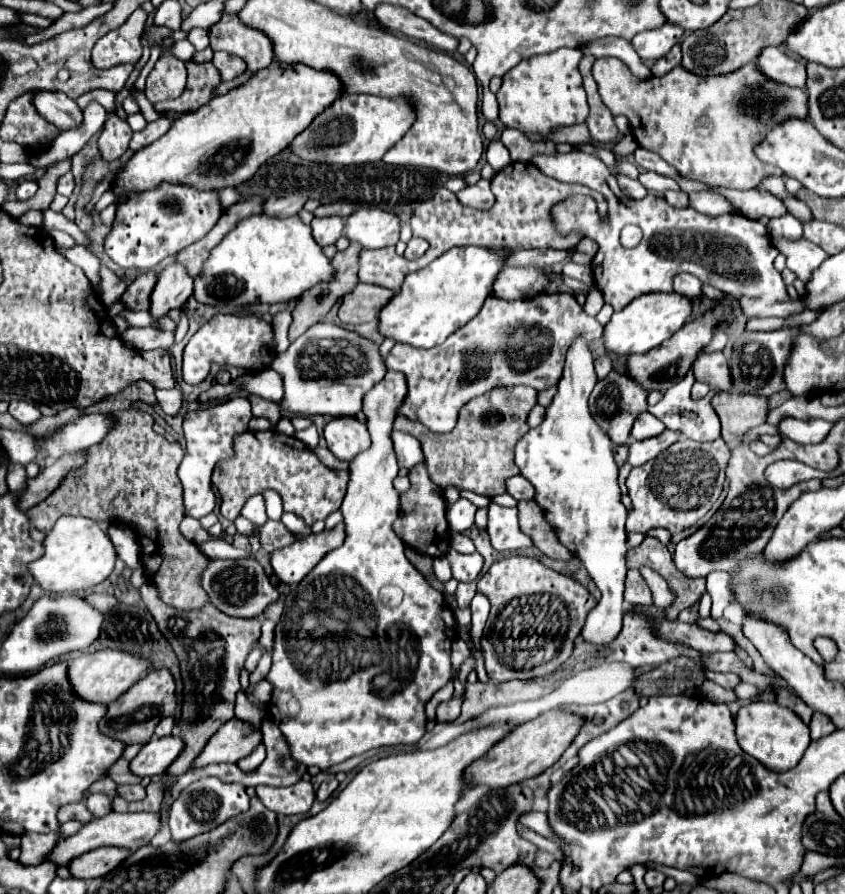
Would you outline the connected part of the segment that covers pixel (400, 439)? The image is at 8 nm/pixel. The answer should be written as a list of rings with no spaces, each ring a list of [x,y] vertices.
[[[393,432],[391,438],[393,438],[399,468],[411,470],[417,464],[425,462],[425,456],[423,456],[423,450],[421,450],[421,444],[417,438],[413,438],[411,434],[405,434],[405,432]]]

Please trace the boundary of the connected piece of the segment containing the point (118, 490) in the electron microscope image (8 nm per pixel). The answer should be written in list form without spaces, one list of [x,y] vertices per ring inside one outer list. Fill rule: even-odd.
[[[127,408],[113,410],[111,414],[117,424],[97,446],[83,450],[85,462],[81,468],[71,470],[57,490],[27,510],[29,522],[41,532],[49,532],[61,514],[77,514],[95,522],[115,522],[131,528],[139,536],[141,562],[147,578],[157,586],[159,598],[179,610],[201,610],[209,604],[201,576],[211,558],[179,532],[185,516],[183,488],[177,478],[183,448],[157,434],[153,430],[153,416],[147,412]]]

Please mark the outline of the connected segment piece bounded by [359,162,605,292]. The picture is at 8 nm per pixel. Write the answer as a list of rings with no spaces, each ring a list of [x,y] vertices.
[[[515,162],[503,170],[499,170],[491,180],[491,190],[497,194],[497,202],[491,210],[473,210],[465,208],[459,204],[459,200],[445,188],[439,188],[433,198],[423,202],[411,216],[411,228],[413,236],[425,238],[429,242],[429,250],[420,258],[405,264],[371,264],[369,260],[369,250],[361,250],[361,260],[359,260],[359,280],[367,284],[377,284],[385,286],[393,292],[401,288],[403,278],[409,272],[417,271],[429,266],[435,258],[445,254],[447,250],[455,246],[485,246],[489,250],[503,250],[503,252],[513,252],[513,250],[567,250],[569,246],[575,246],[581,236],[571,234],[569,238],[561,238],[549,220],[549,210],[555,202],[561,202],[567,194],[589,194],[593,196],[599,206],[605,206],[605,200],[601,194],[595,190],[589,190],[579,184],[563,184],[557,182],[549,176],[545,176],[539,168],[535,168],[529,162]]]

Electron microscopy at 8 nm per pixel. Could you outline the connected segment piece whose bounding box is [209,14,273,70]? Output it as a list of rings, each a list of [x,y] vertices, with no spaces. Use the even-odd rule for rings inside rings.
[[[223,14],[223,18],[209,28],[211,48],[227,50],[241,56],[249,70],[261,70],[273,62],[271,42],[259,30],[245,26],[237,14]]]

